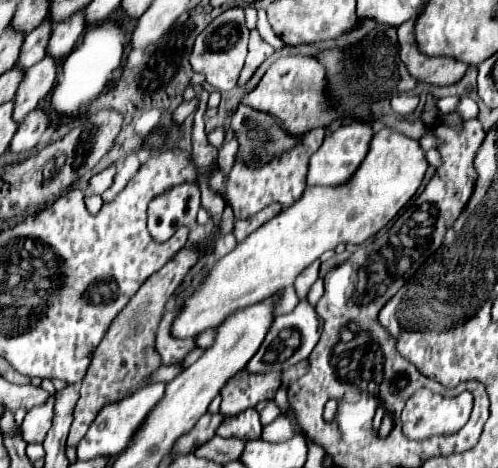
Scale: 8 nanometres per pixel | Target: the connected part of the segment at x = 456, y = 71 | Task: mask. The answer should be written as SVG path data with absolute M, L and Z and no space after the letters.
M405 22L399 26L399 44L399 56L405 62L409 74L417 80L425 80L431 84L453 84L467 70L467 64L455 58L423 54L415 40L415 22Z

